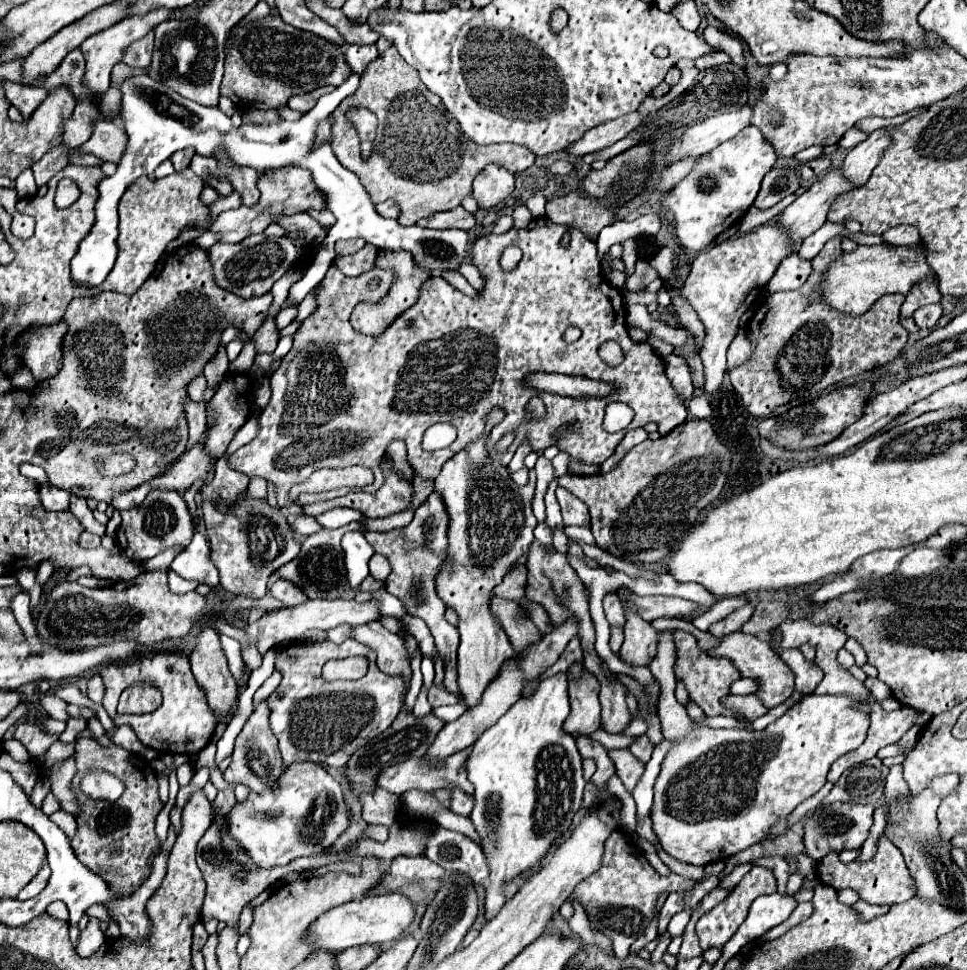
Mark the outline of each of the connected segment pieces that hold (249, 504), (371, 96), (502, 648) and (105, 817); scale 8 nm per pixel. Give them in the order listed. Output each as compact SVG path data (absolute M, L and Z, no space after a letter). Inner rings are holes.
M249 493L241 497L223 513L211 501L203 499L203 519L207 525L207 537L215 565L219 569L223 591L235 597L261 599L267 593L267 579L273 571L295 559L301 543L295 539L295 529L279 507L271 507L267 501L253 499Z
M395 47L369 63L361 75L359 91L343 99L331 113L331 119L331 147L339 163L359 175L373 203L387 199L397 201L401 207L401 217L397 221L403 225L415 225L421 217L459 207L463 199L473 193L471 183L487 163L499 163L511 169L511 173L521 173L535 165L535 155L523 145L493 143L483 147L471 143L471 139L459 131L459 123L447 115L441 99L423 85L419 73L411 65L403 63L403 57ZM347 107L367 107L379 119L375 147L369 161L361 159L355 129L347 127Z
M475 443L475 447L467 447L467 451L453 455L445 463L439 479L435 479L435 493L441 495L449 515L449 545L445 561L435 577L435 587L443 603L455 609L459 617L457 671L459 689L467 707L479 703L481 693L485 691L487 683L495 679L503 661L515 657L509 637L489 603L495 595L493 589L533 543L533 529L537 525L531 511L533 491L533 469L529 471L529 483L525 487L517 487L507 469L499 467L499 463L487 457L483 443Z
M91 737L77 741L75 759L77 773L72 781L72 789L77 793L79 805L83 807L83 815L77 817L77 833L71 839L71 847L75 849L79 861L107 879L107 884L115 893L130 896L143 881L143 875L147 875L147 859L151 859L151 851L155 851L155 843L159 843L155 835L155 817L163 809L163 803L157 793L157 775L147 759L125 751L119 745L101 747ZM91 769L101 769L115 775L125 785L123 795L113 803L99 799L95 801L85 795L80 784L83 775Z

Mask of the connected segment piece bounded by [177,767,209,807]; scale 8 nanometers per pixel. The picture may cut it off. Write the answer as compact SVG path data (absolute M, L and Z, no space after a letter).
M201 767L201 769L195 773L195 777L191 779L191 783L181 789L181 795L177 795L177 805L183 807L183 805L187 803L187 799L189 799L189 795L195 793L197 789L201 789L207 781L209 781L209 769L207 769L207 767Z

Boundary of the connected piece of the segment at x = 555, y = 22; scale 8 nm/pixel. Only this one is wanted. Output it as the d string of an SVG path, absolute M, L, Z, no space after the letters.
M556 9L551 16L550 26L554 33L560 32L566 25L568 21L567 13L562 9Z

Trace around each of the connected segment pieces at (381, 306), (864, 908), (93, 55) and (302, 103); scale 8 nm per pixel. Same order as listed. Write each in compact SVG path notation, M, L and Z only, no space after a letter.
M379 251L377 255L377 261L375 261L375 267L383 267L383 269L393 269L395 275L397 275L397 283L393 283L391 291L387 293L385 299L381 299L379 303L360 302L355 305L353 313L350 316L350 323L361 333L369 333L369 335L377 335L381 333L387 323L391 323L391 319L399 317L405 309L409 309L415 301L417 301L417 295L419 295L419 287L421 283L431 275L429 271L419 271L419 267L415 267L411 255L407 253L401 253L401 251Z
M859 901L853 905L855 911L859 911L859 915L863 919L871 919L871 917L877 917L877 915L883 915L889 911L889 905L869 905L865 901Z
M155 7L151 11L147 11L145 15L133 15L133 17L125 17L123 21L119 21L117 25L101 31L101 33L95 33L91 35L89 39L85 39L81 43L81 51L85 55L85 61L87 61L87 71L85 71L85 85L93 91L93 93L99 93L99 91L107 91L109 87L109 75L111 75L111 69L115 63L119 63L123 59L123 51L137 39L145 37L151 29L155 29L159 23L171 19L171 15L175 13L175 9L169 9L169 7Z
M328 85L319 87L319 89L315 89L315 91L311 91L311 93L305 93L305 95L293 95L287 105L289 105L291 109L295 109L295 111L307 113L309 109L313 109L313 105L317 103L317 99L319 99L321 95L331 93L334 89L334 86Z

